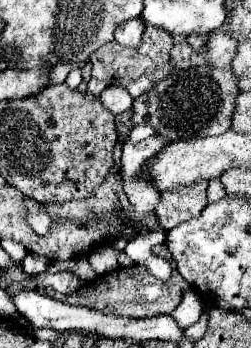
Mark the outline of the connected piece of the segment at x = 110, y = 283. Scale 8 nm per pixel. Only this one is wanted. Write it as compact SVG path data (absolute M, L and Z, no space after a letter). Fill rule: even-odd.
M136 264L136 266L118 268L114 272L102 274L102 276L98 276L98 284L96 282L86 284L72 294L58 294L52 288L48 288L46 292L54 300L62 300L62 302L74 304L74 306L94 308L104 314L116 314L116 316L128 316L128 318L148 318L148 316L158 316L158 314L170 314L174 310L174 304L180 304L182 294L188 288L190 288L190 284L178 274L176 268L174 268L170 280L160 282L146 270L146 266Z

